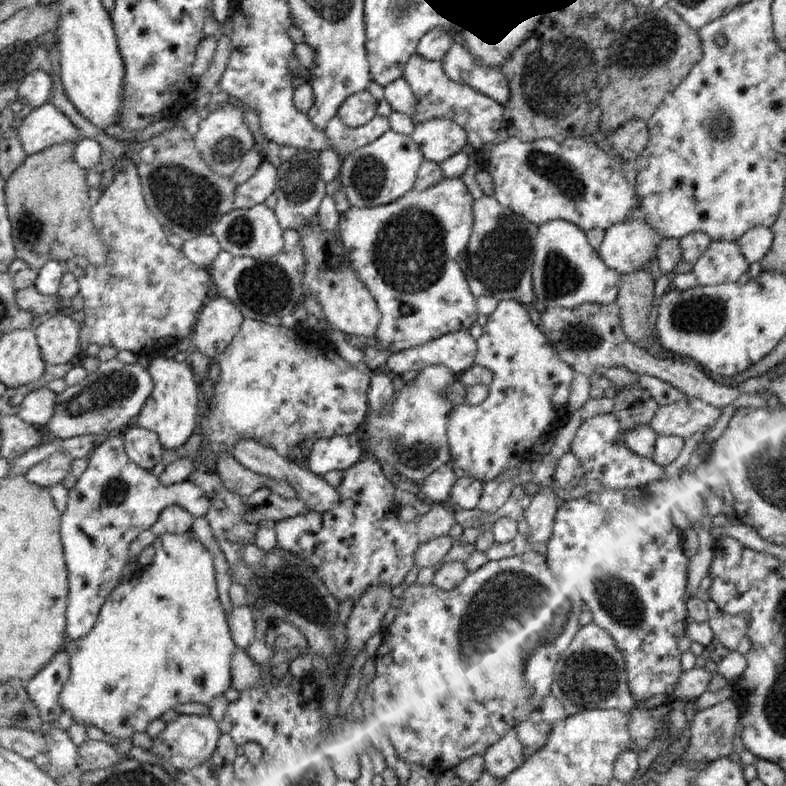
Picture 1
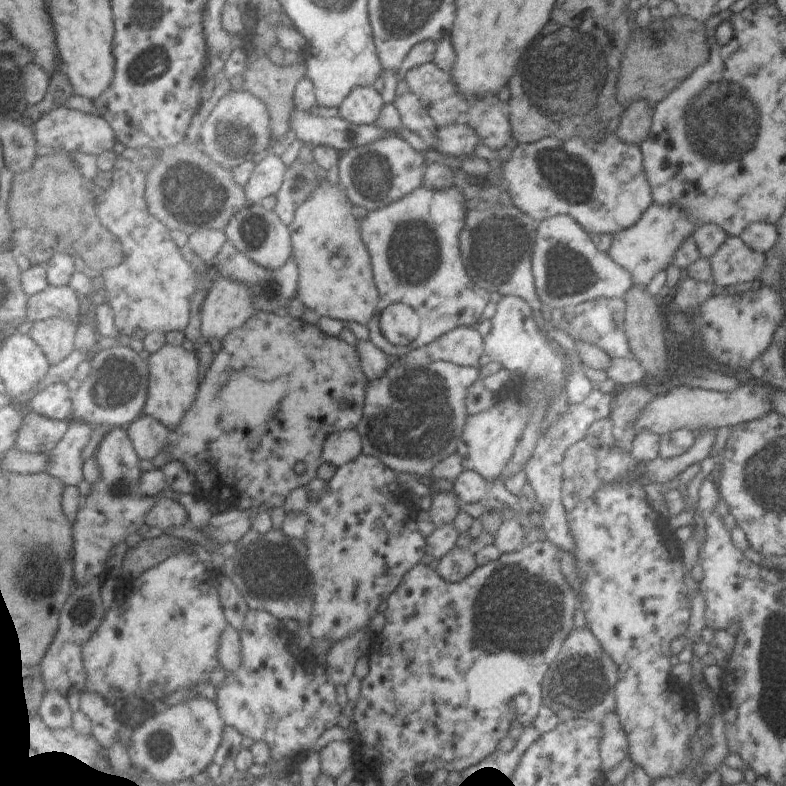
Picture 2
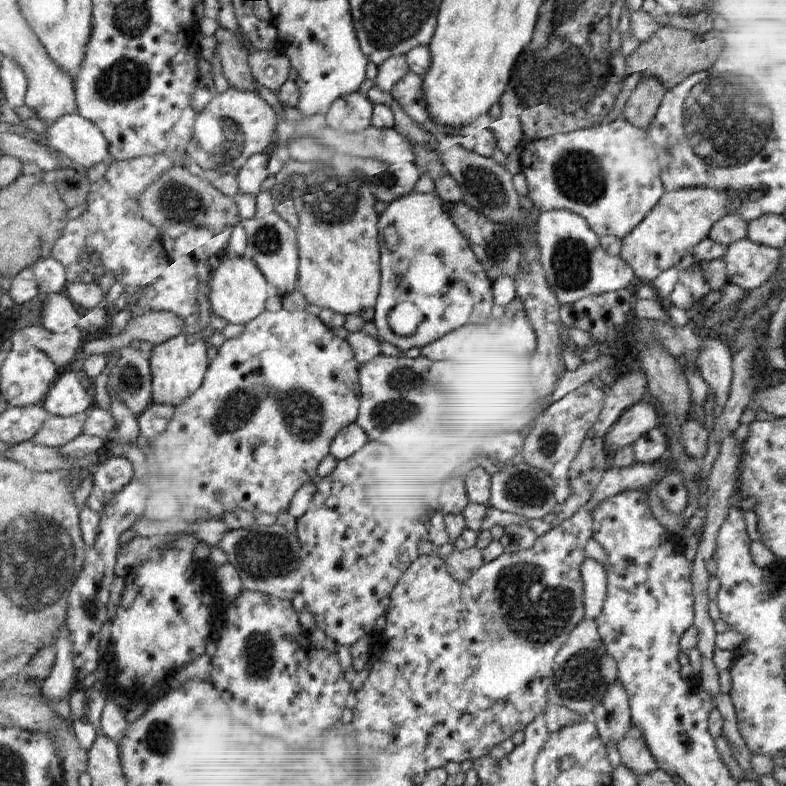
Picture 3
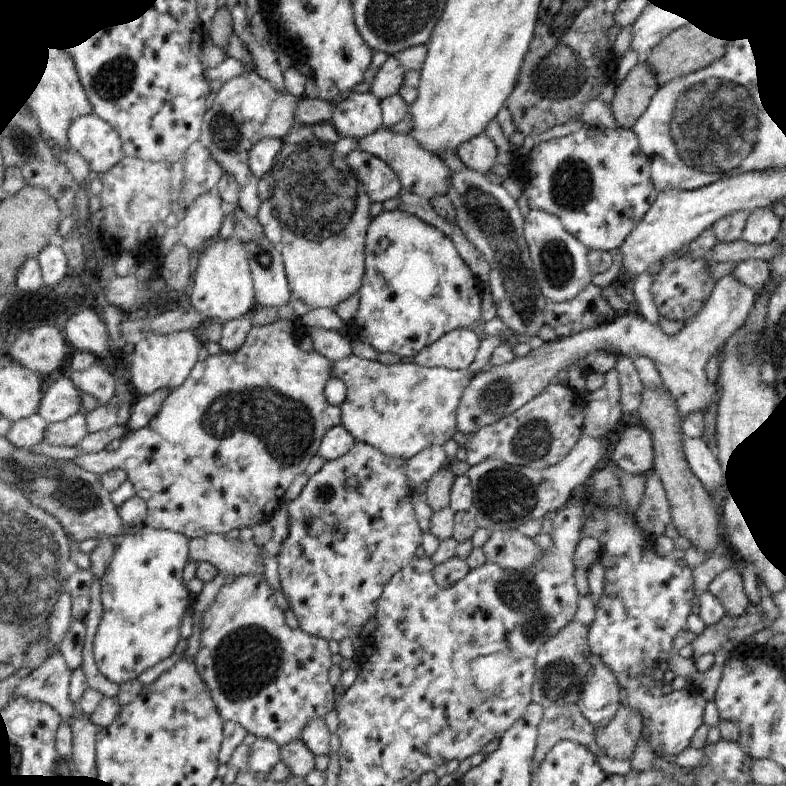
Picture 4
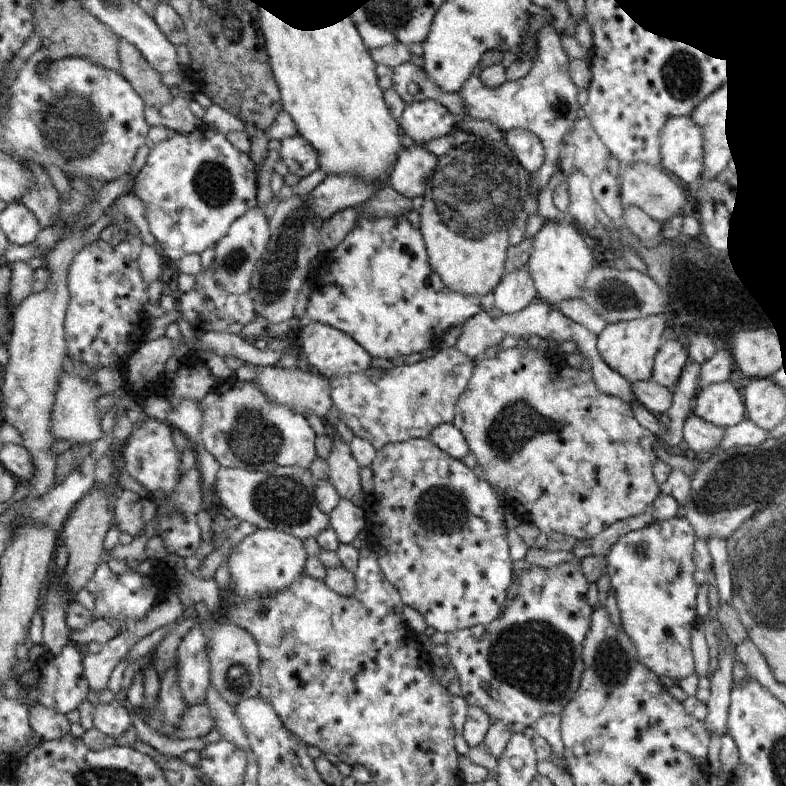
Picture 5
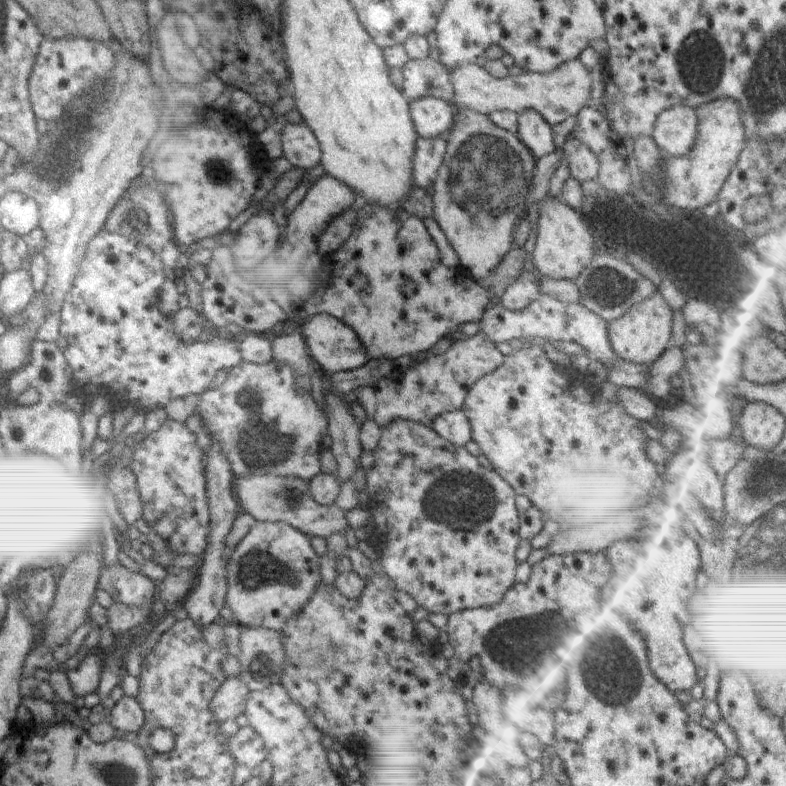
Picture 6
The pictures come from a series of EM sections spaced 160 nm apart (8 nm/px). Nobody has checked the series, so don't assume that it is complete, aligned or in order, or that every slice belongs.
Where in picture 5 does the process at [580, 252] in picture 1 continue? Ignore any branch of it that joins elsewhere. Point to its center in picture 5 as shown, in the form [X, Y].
[236, 254]

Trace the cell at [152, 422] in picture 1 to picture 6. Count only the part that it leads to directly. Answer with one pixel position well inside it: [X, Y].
[643, 333]

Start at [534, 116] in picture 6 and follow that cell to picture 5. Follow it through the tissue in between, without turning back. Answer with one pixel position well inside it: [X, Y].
[524, 146]

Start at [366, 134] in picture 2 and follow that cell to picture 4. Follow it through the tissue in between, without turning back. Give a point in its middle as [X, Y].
[421, 173]

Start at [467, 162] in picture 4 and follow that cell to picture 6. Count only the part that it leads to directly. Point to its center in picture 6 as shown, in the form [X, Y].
[298, 145]

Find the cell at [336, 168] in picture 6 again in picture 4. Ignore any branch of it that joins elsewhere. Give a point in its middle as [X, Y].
[477, 51]

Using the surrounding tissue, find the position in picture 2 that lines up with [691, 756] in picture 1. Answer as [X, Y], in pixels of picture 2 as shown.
[684, 761]

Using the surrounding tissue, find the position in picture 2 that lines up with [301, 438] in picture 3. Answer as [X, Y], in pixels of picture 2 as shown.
[291, 443]

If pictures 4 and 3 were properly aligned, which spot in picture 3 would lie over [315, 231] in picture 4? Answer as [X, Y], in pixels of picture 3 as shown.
[325, 226]

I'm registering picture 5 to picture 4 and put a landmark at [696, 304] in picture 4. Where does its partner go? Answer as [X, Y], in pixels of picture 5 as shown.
[89, 304]

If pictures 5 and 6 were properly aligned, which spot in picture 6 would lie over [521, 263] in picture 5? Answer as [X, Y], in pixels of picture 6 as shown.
[526, 255]

